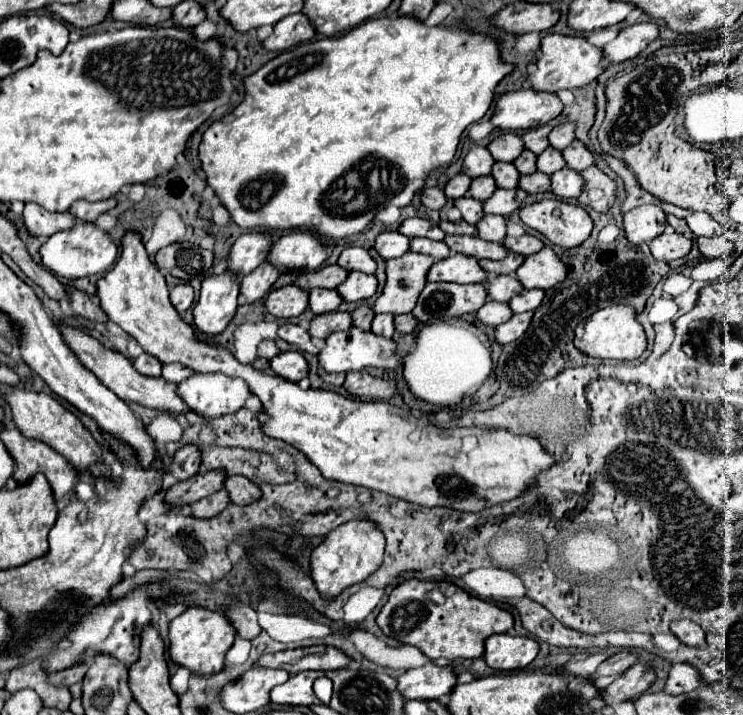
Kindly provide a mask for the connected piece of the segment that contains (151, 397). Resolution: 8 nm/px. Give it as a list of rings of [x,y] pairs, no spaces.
[[[55,324],[55,328],[61,332],[65,344],[71,348],[71,352],[79,358],[79,362],[97,376],[97,380],[101,384],[105,384],[111,392],[115,392],[121,400],[129,400],[129,402],[137,402],[137,404],[143,404],[147,408],[153,408],[153,410],[159,410],[159,412],[171,412],[171,414],[187,414],[191,412],[185,402],[177,396],[177,384],[171,384],[171,382],[165,382],[163,378],[149,378],[149,376],[143,376],[139,374],[131,360],[127,360],[121,352],[115,352],[111,348],[105,348],[99,340],[95,340],[93,336],[73,328],[73,326],[67,326],[67,324]]]

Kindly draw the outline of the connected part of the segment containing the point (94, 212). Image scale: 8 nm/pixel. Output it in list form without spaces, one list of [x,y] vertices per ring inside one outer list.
[[[111,198],[111,200],[103,200],[99,204],[87,204],[87,200],[79,200],[79,204],[73,204],[71,206],[71,212],[77,216],[77,220],[85,220],[85,222],[95,222],[99,214],[111,210],[117,206],[117,200]]]

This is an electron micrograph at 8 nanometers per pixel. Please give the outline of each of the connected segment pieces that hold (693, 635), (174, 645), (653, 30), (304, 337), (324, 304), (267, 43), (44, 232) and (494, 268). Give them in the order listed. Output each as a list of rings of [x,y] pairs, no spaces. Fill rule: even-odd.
[[[673,620],[671,632],[687,646],[705,646],[705,632],[693,620]]]
[[[187,608],[169,624],[169,658],[193,674],[217,674],[223,670],[223,660],[233,640],[235,628],[221,614],[205,608]]]
[[[653,20],[649,22],[639,22],[633,26],[627,26],[619,32],[619,36],[609,42],[603,52],[605,52],[605,60],[619,64],[623,60],[631,60],[637,54],[641,54],[641,50],[645,50],[645,46],[653,40],[657,40],[659,36],[659,28]]]
[[[283,324],[283,326],[277,330],[277,336],[279,336],[281,340],[285,340],[285,342],[297,346],[297,348],[303,350],[303,352],[309,352],[309,354],[319,352],[319,348],[315,348],[315,346],[311,344],[311,338],[309,338],[307,330],[303,330],[303,328],[295,326],[295,324]]]
[[[321,288],[309,290],[309,310],[311,310],[313,314],[333,312],[341,302],[343,302],[343,300],[341,300],[341,296],[337,294],[337,290],[321,290]]]
[[[299,12],[279,20],[273,28],[273,34],[267,40],[263,40],[263,46],[273,52],[285,52],[299,42],[311,40],[313,36],[315,36],[313,24],[307,20],[303,12]]]
[[[25,204],[23,222],[29,234],[49,238],[59,230],[69,230],[75,224],[75,216],[71,216],[69,210],[67,212],[47,212],[45,208],[39,208],[39,204]]]
[[[509,254],[507,258],[499,260],[499,262],[493,262],[493,260],[479,260],[479,266],[485,268],[487,274],[493,274],[493,276],[499,276],[499,274],[515,274],[517,268],[523,264],[523,256],[517,256],[517,254]]]

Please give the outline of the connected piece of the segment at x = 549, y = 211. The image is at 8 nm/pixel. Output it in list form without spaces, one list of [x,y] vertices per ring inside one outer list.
[[[541,200],[523,206],[519,218],[525,226],[541,232],[551,244],[561,248],[583,244],[593,230],[593,220],[585,208],[563,200]]]

